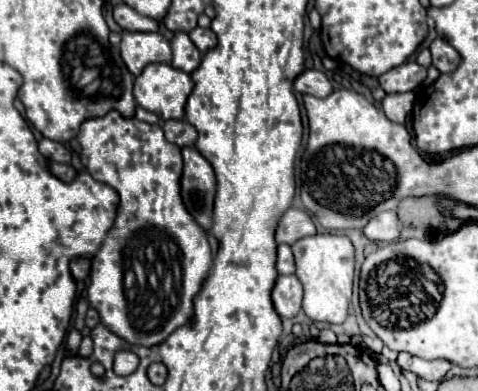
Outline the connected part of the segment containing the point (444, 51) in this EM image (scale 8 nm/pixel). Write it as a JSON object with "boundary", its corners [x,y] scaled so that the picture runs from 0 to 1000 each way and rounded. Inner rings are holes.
{"boundary":[[[914,95],[897,125],[906,141],[906,171],[918,176],[918,187],[948,187],[960,171],[964,141],[939,110],[931,110],[931,100]]]}

